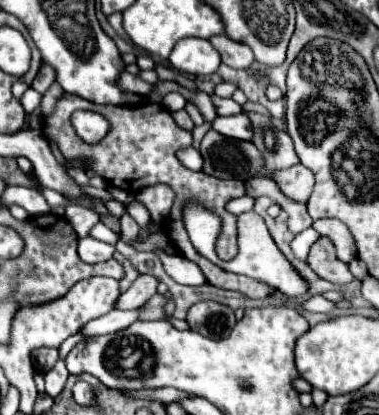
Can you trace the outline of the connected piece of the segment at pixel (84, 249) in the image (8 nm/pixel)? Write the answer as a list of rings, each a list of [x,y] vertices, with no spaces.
[[[85,236],[79,240],[79,246],[77,246],[77,254],[83,262],[87,264],[99,264],[99,262],[107,262],[115,252],[115,246],[113,244],[107,244],[107,242],[99,242],[91,236]]]

